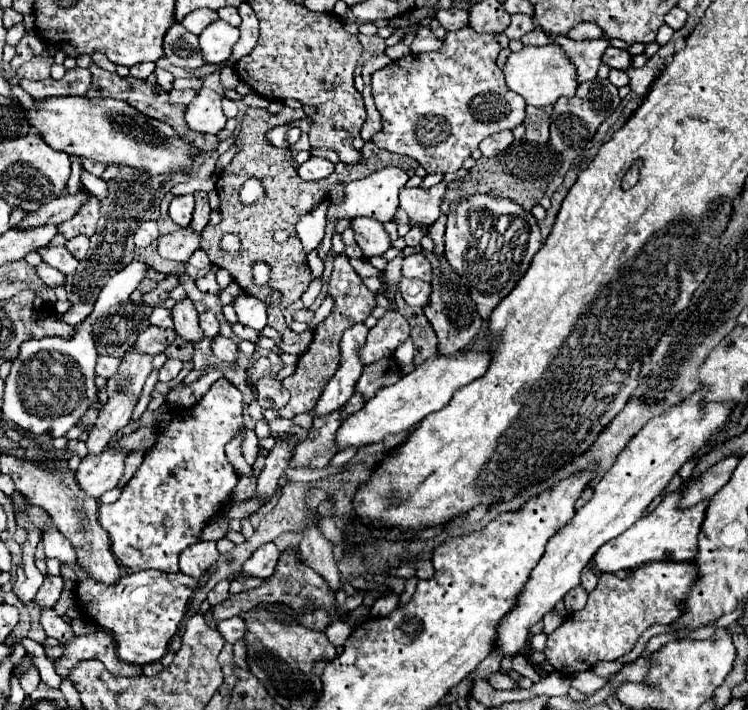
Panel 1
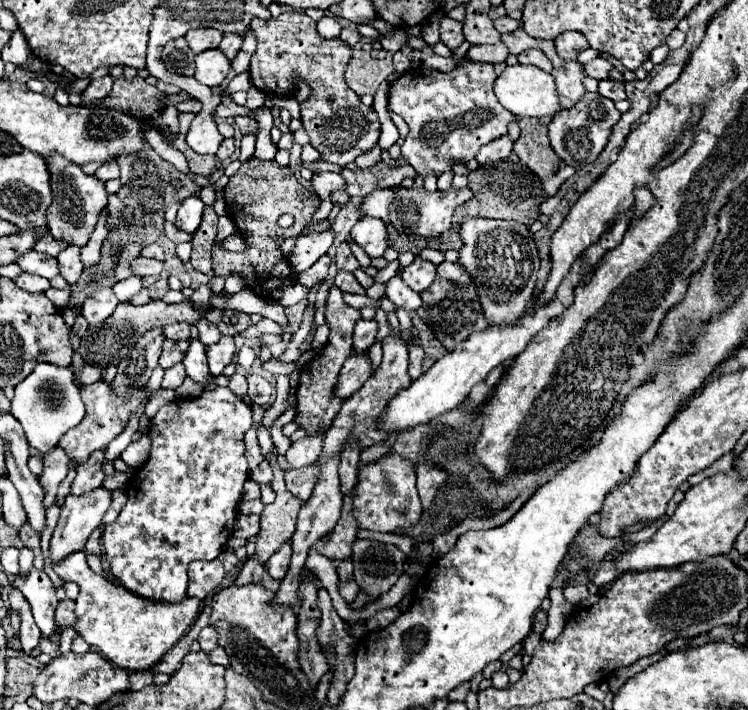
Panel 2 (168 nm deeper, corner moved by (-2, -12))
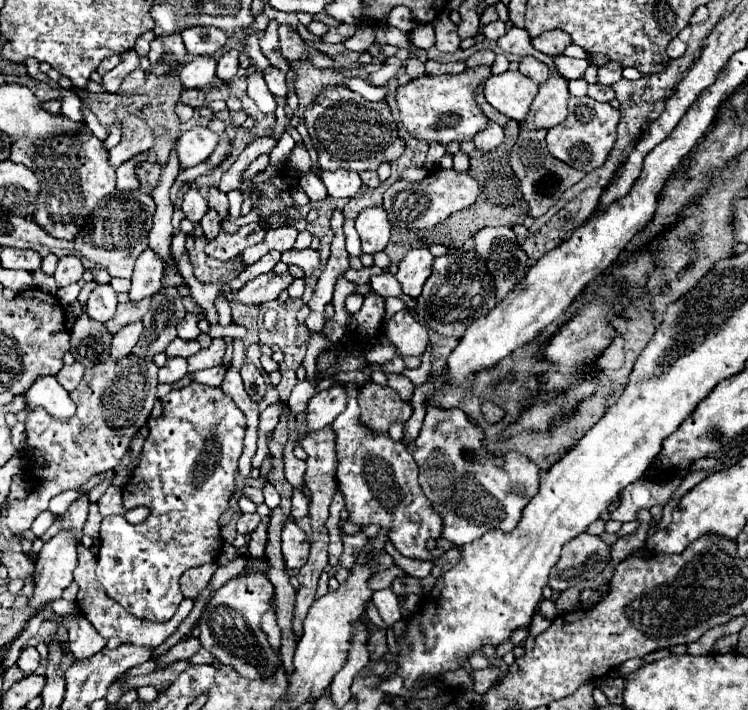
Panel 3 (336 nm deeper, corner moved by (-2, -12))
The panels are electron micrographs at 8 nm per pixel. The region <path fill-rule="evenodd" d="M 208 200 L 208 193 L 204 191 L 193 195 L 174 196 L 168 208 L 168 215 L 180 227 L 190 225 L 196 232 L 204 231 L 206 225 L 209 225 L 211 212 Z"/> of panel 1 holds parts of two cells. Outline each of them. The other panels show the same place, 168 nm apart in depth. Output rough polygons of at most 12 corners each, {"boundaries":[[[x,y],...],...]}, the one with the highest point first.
{"boundaries":[[[208,193],[193,194],[195,208],[189,224],[196,232],[209,225]],[[193,195],[174,196],[168,215],[178,226],[193,218]]]}

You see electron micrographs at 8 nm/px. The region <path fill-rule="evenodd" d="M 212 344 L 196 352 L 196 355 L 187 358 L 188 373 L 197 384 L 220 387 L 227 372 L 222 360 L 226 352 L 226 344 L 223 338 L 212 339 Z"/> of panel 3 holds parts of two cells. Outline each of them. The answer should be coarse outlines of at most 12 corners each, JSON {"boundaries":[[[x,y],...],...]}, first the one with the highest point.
{"boundaries":[[[222,337],[187,358],[188,373],[221,367],[226,352]],[[212,367],[190,373],[197,384],[220,387],[224,367]]]}

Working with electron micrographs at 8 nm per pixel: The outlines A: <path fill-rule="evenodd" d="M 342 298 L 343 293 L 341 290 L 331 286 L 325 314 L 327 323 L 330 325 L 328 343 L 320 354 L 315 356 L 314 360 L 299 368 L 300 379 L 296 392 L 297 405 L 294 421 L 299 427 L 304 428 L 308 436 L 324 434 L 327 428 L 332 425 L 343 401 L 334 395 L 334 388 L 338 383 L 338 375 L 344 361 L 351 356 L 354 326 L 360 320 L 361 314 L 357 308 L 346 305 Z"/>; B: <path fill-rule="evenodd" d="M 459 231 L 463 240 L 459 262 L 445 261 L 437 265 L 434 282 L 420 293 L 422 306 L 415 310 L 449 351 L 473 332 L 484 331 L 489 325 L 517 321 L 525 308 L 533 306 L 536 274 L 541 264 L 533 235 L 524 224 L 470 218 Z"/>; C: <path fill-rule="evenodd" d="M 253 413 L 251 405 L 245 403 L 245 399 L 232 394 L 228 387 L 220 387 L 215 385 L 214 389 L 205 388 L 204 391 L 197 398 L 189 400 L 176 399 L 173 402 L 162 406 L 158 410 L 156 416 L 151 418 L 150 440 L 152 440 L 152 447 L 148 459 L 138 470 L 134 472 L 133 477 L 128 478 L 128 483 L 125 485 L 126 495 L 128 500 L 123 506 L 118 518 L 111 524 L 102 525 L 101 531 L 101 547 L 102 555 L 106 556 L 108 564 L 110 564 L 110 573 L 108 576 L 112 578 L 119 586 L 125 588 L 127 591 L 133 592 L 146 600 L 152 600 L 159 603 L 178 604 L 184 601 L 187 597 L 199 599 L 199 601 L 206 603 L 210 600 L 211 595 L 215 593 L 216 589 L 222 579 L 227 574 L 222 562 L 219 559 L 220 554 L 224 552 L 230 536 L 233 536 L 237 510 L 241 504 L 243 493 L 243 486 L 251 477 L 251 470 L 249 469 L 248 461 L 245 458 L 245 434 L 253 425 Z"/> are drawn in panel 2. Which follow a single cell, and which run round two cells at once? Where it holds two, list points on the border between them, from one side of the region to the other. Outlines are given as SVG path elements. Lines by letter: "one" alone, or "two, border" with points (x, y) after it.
A: one
B: two, border (458, 262), (471, 276), (483, 315), (489, 324)
C: two, border (218, 559), (196, 559), (187, 567), (187, 596)

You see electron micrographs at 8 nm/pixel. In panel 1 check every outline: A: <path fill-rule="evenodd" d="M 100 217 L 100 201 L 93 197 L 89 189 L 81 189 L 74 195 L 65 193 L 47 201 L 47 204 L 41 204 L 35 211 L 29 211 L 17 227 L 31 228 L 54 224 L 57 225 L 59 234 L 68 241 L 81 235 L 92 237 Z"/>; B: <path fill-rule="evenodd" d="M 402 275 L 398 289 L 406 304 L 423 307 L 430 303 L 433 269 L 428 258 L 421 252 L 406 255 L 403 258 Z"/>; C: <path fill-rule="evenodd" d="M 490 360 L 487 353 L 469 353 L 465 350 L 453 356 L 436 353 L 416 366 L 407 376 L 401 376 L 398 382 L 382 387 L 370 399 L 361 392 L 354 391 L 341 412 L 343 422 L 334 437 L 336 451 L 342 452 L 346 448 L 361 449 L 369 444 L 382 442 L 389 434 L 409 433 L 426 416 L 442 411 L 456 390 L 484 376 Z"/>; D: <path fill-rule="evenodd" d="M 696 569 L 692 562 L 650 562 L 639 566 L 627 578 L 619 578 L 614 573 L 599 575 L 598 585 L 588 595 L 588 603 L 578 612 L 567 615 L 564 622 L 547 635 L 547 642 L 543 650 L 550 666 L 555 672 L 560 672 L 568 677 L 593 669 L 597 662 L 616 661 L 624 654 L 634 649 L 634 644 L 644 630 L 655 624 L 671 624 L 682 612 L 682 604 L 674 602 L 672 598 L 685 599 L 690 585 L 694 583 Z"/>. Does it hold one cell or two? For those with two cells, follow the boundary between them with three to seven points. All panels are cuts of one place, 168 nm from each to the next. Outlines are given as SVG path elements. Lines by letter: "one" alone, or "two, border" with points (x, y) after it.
A: two, border (92, 197), (72, 217), (65, 219), (57, 225)
B: two, border (403, 277), (422, 279), (430, 283)
C: two, border (367, 399), (359, 409), (343, 419)
D: one

